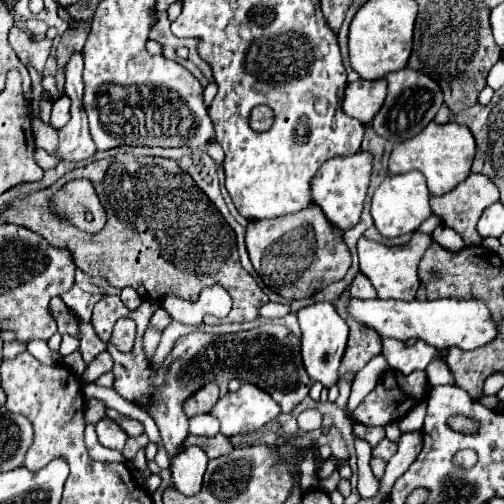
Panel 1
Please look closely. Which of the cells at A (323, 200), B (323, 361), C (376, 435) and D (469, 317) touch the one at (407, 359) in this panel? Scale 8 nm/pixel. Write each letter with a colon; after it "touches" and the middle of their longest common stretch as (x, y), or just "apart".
A: apart
B: apart
C: apart
D: touches (430, 344)

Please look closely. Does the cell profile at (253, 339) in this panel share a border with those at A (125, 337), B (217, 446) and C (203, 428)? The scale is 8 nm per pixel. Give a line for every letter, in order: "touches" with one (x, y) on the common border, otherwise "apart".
A: touches (134, 338)
B: touches (184, 440)
C: touches (187, 426)

